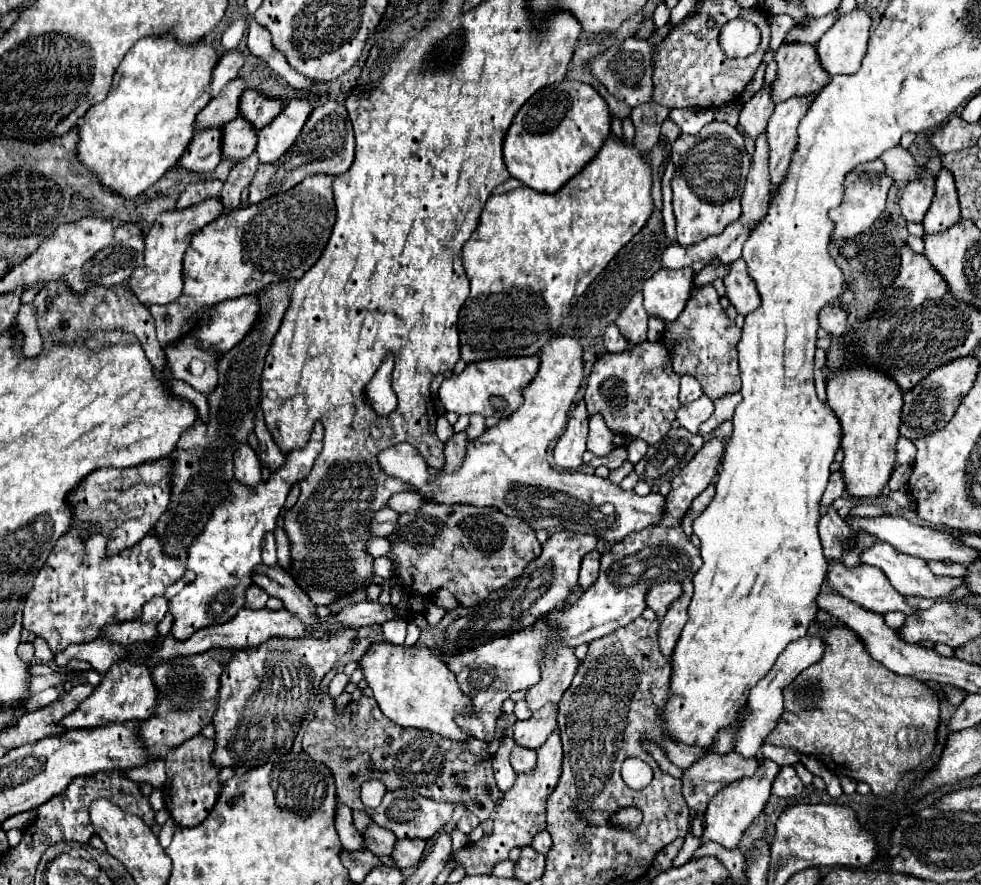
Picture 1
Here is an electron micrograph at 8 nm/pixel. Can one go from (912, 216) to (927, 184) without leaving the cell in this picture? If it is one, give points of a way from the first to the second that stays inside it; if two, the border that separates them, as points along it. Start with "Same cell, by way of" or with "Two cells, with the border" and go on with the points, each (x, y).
Same cell, by way of (923, 203)

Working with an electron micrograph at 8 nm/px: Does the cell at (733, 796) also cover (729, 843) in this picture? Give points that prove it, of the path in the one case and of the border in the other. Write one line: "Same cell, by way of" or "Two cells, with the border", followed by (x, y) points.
Same cell, by way of (728, 836)

